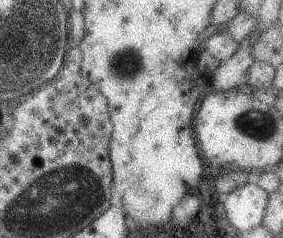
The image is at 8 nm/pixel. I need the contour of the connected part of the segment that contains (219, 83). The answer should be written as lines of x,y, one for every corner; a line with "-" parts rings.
244,37
243,39
238,52
222,62
221,69
214,76
215,88
225,91
226,89
244,89
248,87
248,72
255,58
252,53
250,54
248,38

